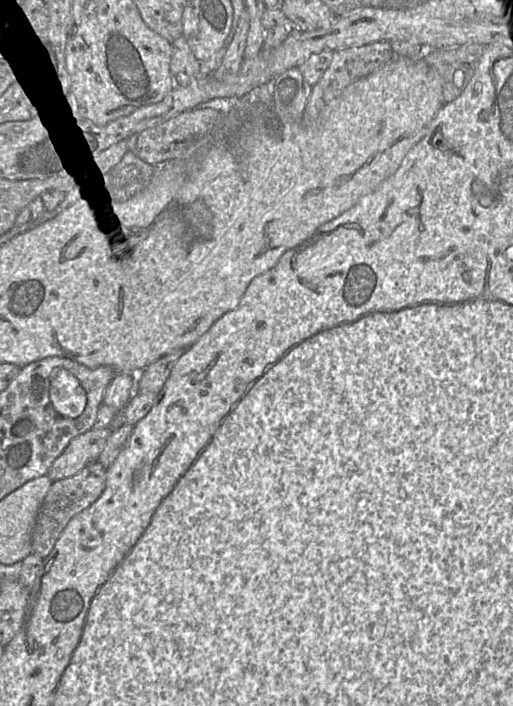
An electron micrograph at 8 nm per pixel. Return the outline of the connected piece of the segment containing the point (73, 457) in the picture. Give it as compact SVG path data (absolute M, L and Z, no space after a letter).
M115 418L108 428L91 429L73 438L54 460L47 476L53 482L69 478L79 473L92 462L98 461L97 459L114 429Z

